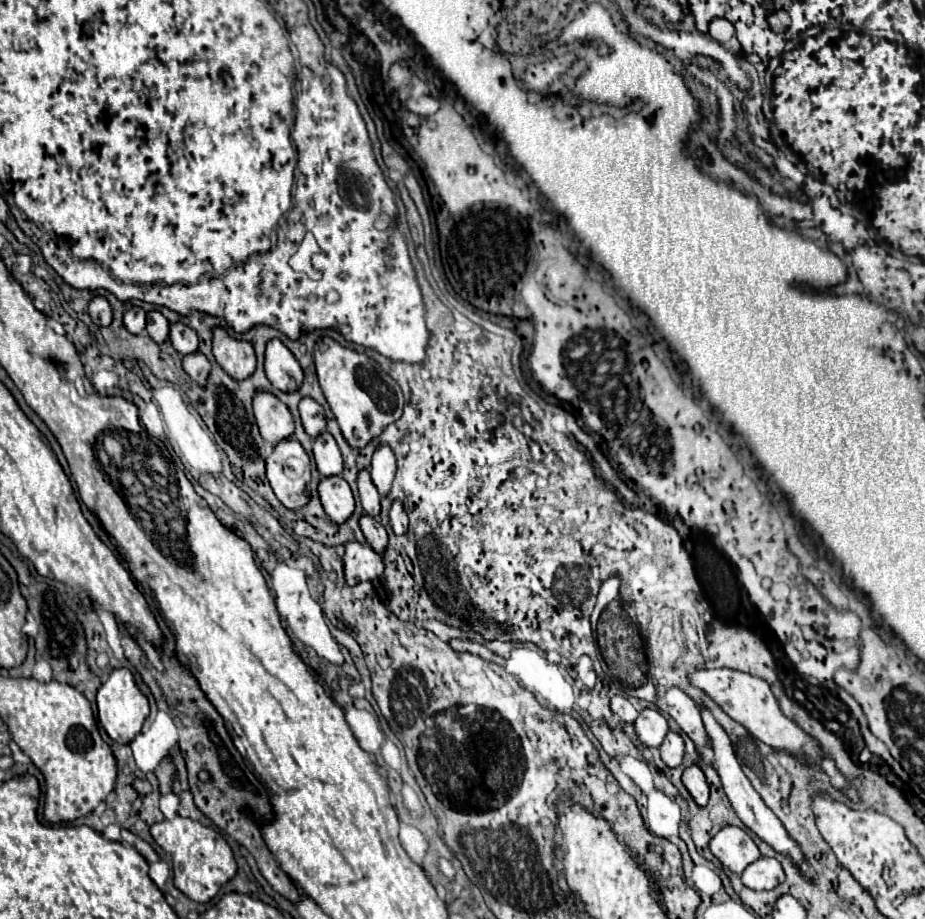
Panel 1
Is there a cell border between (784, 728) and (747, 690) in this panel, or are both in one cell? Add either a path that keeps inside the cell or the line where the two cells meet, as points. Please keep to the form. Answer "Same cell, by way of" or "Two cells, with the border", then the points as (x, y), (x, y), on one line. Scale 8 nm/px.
Same cell, by way of (763, 711)

